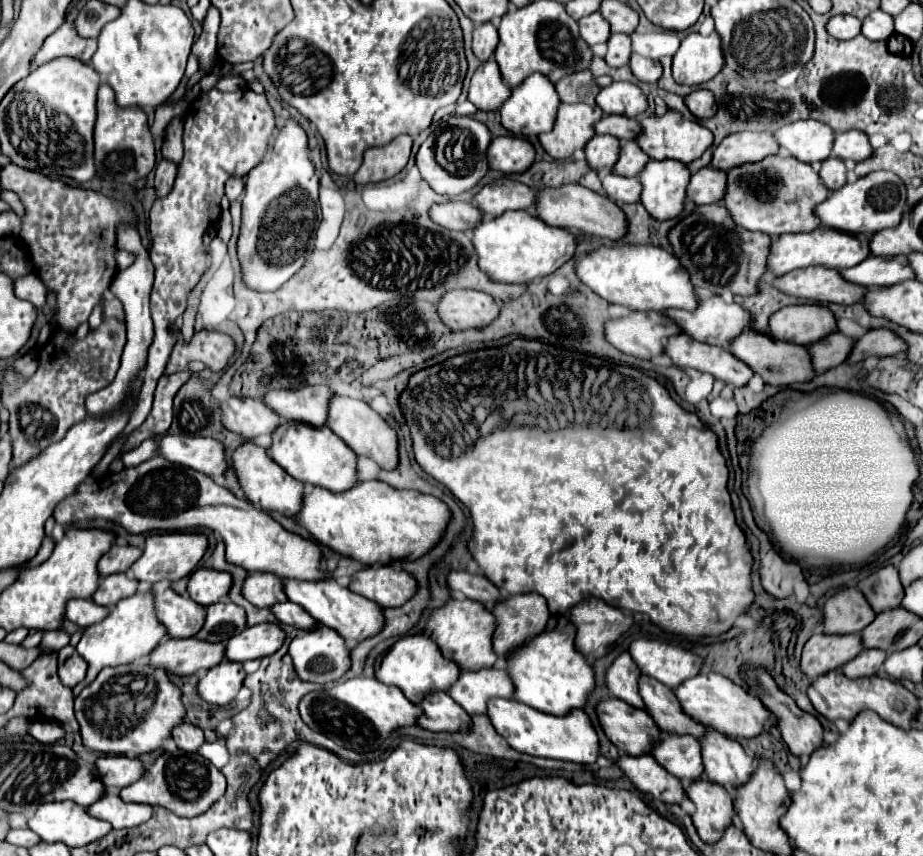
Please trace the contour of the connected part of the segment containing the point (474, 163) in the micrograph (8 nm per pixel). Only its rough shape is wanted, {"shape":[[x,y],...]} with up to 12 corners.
{"shape":[[453,115],[419,147],[439,195],[471,191],[489,171],[491,133]]}

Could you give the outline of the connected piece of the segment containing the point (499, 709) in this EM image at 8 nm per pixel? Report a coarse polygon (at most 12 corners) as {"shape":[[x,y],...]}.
{"shape":[[491,699],[497,733],[521,753],[597,763],[599,735],[583,709],[557,717]]}

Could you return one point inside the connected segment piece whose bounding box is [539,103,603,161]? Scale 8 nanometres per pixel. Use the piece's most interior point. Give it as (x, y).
(574, 127)

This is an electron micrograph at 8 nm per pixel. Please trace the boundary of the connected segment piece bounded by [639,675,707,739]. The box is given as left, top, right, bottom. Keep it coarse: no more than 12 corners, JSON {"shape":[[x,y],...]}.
{"shape":[[643,675],[639,693],[663,733],[707,733],[683,711],[677,695]]}

